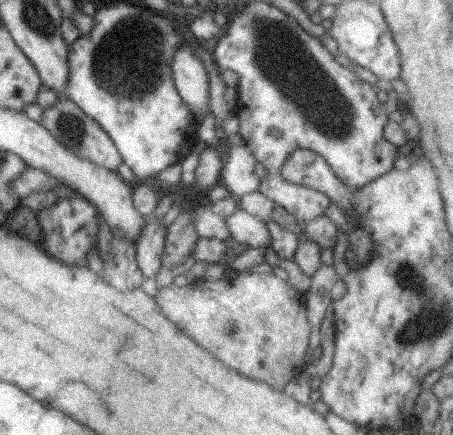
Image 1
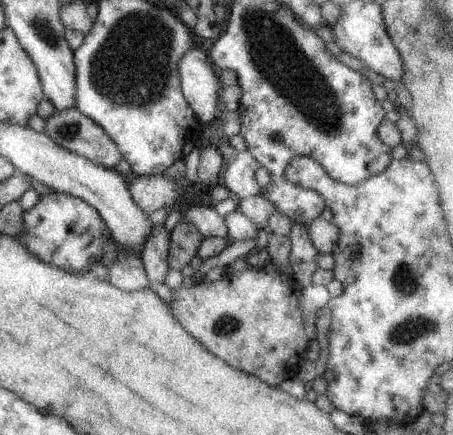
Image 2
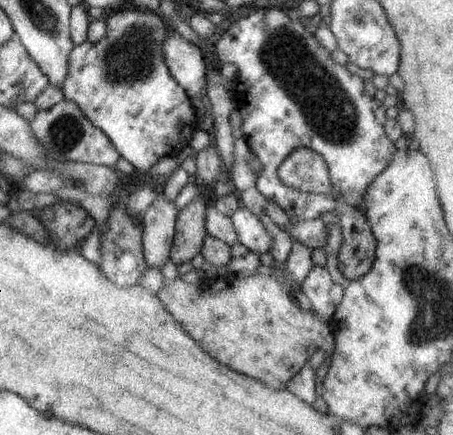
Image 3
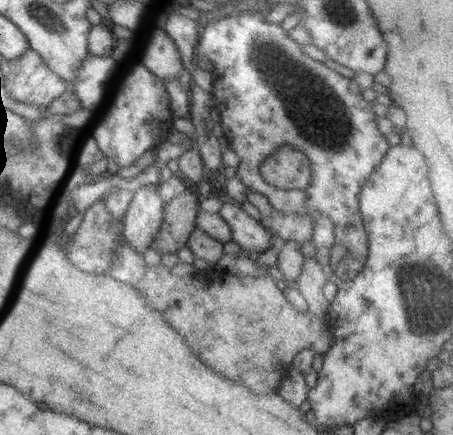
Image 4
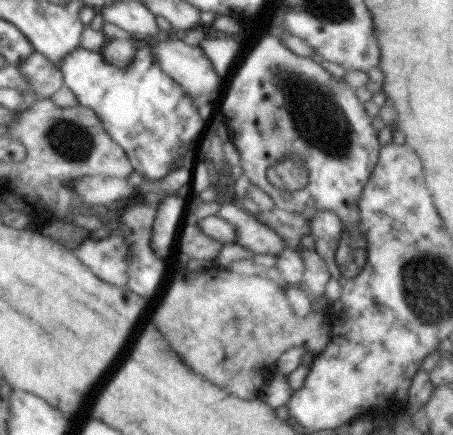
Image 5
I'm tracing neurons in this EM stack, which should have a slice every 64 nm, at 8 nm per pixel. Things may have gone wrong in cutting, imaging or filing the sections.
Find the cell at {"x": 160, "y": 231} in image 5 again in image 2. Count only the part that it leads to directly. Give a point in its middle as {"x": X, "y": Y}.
{"x": 155, "y": 254}

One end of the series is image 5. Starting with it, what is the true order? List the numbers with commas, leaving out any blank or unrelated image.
5, 4, 3, 1, 2

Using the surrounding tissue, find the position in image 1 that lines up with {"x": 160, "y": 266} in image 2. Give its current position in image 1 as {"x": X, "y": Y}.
{"x": 154, "y": 268}

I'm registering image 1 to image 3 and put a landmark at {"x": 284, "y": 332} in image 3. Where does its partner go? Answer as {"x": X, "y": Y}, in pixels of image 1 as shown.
{"x": 287, "y": 334}

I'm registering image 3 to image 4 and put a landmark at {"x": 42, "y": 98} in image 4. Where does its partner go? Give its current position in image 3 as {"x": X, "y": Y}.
{"x": 29, "y": 89}

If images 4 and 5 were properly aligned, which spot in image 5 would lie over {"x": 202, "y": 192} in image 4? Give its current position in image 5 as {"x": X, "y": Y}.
{"x": 204, "y": 196}

